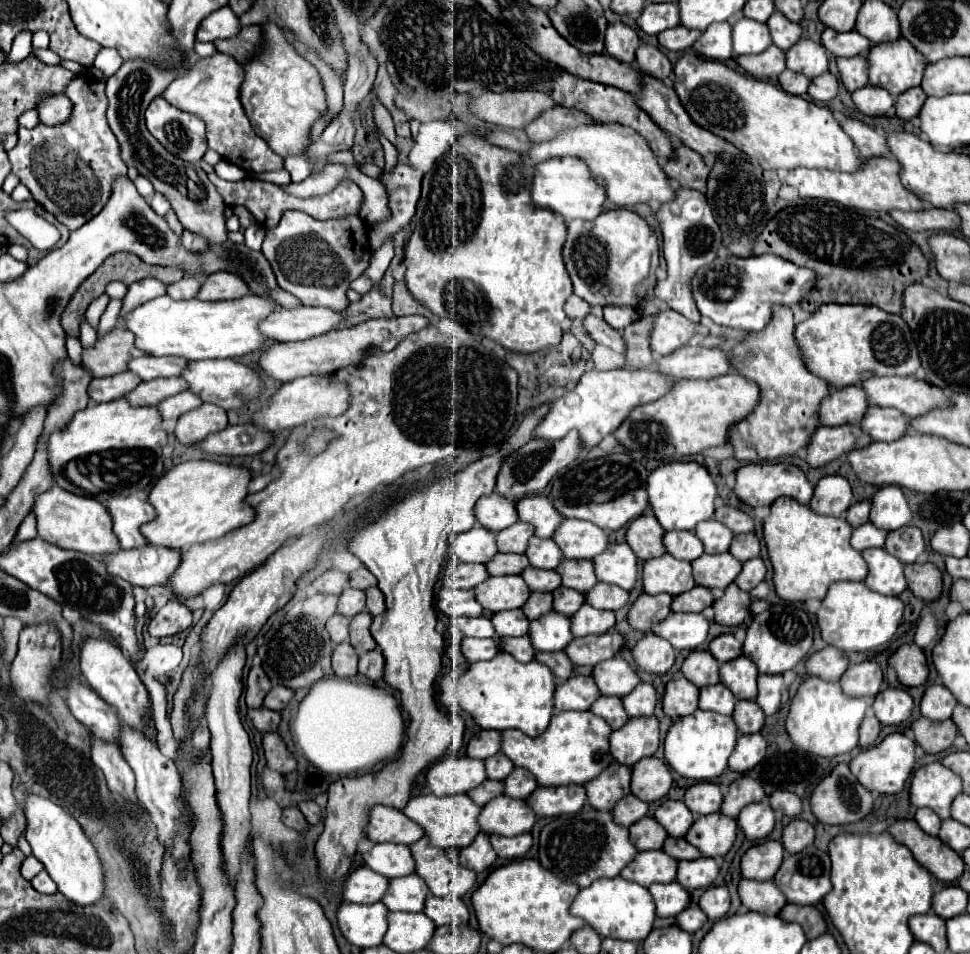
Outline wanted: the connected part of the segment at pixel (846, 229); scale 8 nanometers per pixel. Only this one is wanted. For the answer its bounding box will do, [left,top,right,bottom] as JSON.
[752,202,928,314]

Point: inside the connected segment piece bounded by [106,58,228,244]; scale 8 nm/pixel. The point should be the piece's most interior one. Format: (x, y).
(200, 208)

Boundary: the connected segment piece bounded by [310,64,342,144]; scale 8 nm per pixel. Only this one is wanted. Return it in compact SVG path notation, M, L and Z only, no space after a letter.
M316 66L320 76L322 76L322 84L324 84L324 92L326 92L326 104L328 104L328 112L316 120L316 124L312 126L312 132L310 132L310 144L316 142L324 130L324 126L340 112L342 108L342 80L336 80L336 74L326 66Z

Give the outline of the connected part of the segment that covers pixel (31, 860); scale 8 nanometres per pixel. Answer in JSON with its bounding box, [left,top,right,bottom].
[22,856,44,880]

